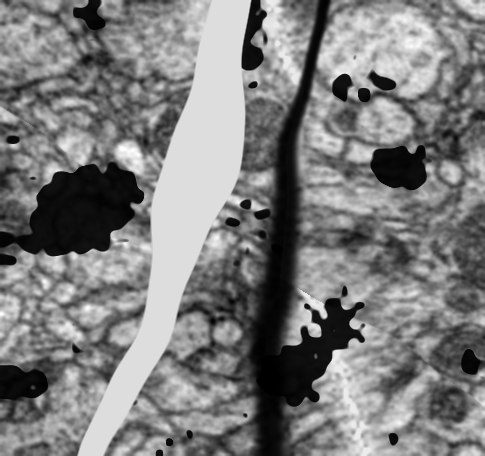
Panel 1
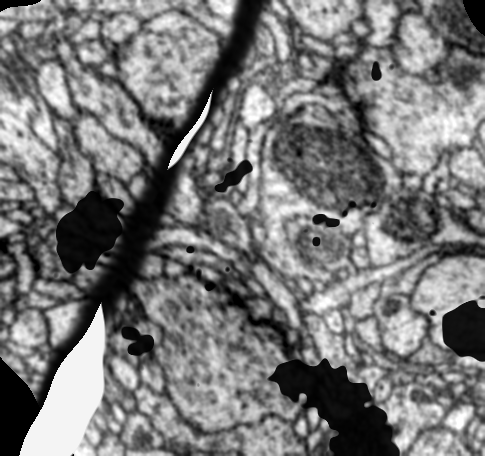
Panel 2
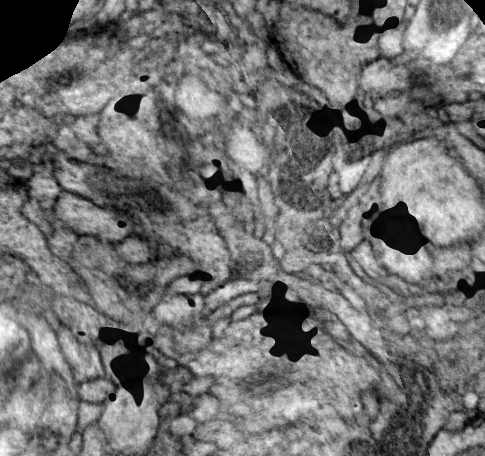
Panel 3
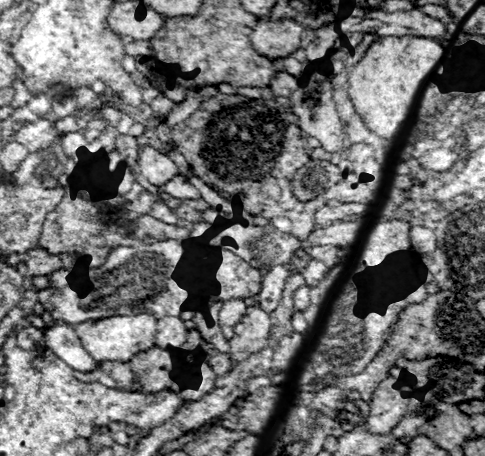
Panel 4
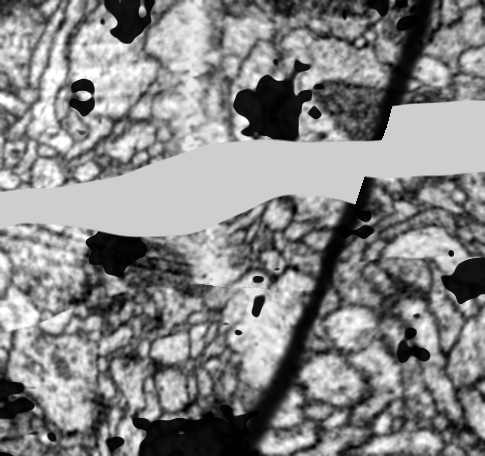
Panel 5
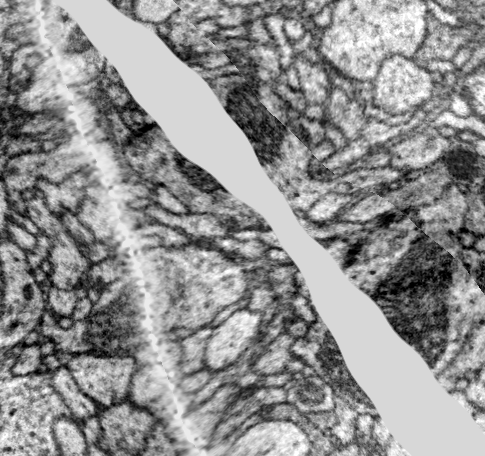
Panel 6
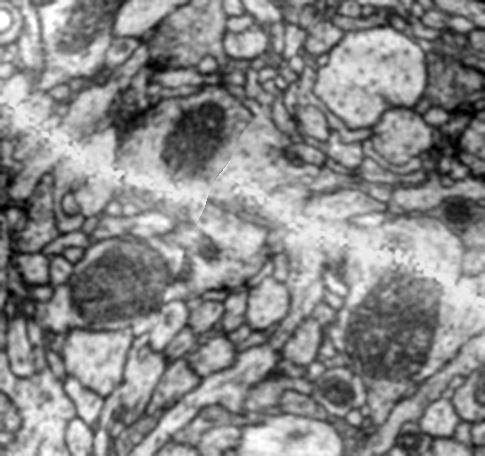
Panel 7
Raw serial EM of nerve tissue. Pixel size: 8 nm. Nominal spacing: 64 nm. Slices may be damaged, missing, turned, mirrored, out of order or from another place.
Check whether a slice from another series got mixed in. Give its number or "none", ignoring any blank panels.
none

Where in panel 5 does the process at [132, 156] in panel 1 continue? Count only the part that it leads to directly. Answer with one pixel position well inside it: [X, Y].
[168, 350]

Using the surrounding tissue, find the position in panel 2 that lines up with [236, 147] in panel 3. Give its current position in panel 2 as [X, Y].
[245, 96]

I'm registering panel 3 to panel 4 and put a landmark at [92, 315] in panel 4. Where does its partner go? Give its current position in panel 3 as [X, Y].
[83, 193]

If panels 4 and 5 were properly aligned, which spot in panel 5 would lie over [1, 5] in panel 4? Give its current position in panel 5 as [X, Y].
[24, 436]

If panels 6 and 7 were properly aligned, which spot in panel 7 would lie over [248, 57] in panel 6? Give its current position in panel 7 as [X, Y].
[226, 108]

